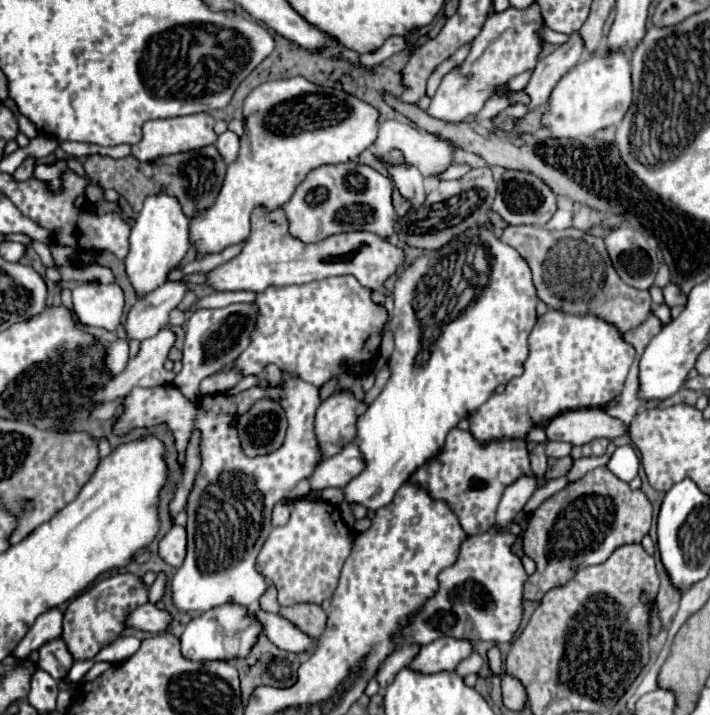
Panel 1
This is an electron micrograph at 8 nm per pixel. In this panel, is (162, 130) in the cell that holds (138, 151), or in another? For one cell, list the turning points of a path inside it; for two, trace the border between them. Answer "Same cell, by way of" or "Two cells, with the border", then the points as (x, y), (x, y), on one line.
Same cell, by way of (147, 144)

